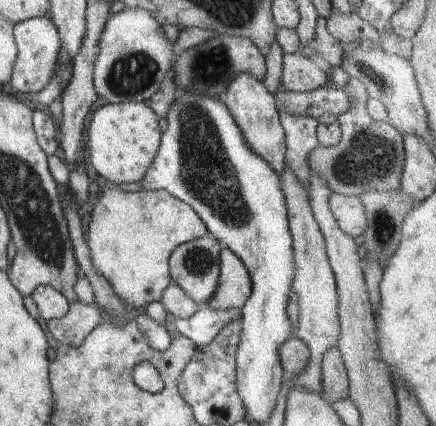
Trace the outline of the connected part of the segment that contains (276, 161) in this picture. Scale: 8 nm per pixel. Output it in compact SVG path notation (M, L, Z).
M240 74L228 84L226 92L219 99L228 108L228 112L232 114L234 122L238 124L238 128L246 140L246 146L254 154L264 158L278 176L282 176L286 164L287 148L285 132L279 119L278 110L274 108L276 106L274 95L266 90L266 86L262 84L261 80L256 80L251 74Z

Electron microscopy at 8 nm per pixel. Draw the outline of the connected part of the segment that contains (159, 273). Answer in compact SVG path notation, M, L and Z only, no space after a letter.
M108 182L102 187L98 201L91 213L85 239L90 249L92 266L98 270L100 276L104 276L110 282L116 296L125 302L132 314L135 314L136 310L144 304L161 302L164 290L173 283L169 269L169 258L174 249L191 240L206 237L209 235L209 231L198 214L188 204L174 198L165 190L124 192L114 185L113 182Z

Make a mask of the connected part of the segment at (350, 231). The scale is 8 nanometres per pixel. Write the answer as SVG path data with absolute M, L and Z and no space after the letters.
M332 193L329 207L338 226L350 238L358 238L358 236L362 236L365 233L368 225L367 216L360 199Z

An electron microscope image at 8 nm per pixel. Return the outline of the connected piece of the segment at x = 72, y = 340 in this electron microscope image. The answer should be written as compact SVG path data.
M78 300L70 305L64 318L50 319L46 328L59 344L78 348L103 319L105 316L98 304L87 305Z

